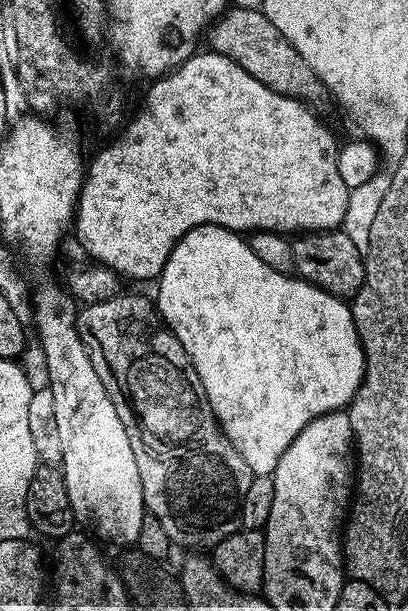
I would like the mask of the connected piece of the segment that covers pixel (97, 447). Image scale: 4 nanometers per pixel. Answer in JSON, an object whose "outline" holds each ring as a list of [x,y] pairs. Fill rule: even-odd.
{"outline":[[[63,286],[44,287],[35,292],[34,328],[40,334],[40,347],[44,350],[44,367],[48,370],[46,383],[54,393],[54,417],[58,421],[58,438],[62,440],[66,493],[70,497],[75,522],[85,523],[97,540],[109,539],[112,543],[132,545],[137,542],[146,518],[142,481],[132,448],[133,436],[126,433],[126,425],[122,425],[122,417],[118,417],[118,409],[114,409],[114,401],[110,401],[110,393],[106,393],[106,385],[102,385],[102,377],[98,377],[86,345],[82,345],[82,337],[78,337],[77,314],[77,300]]]}

